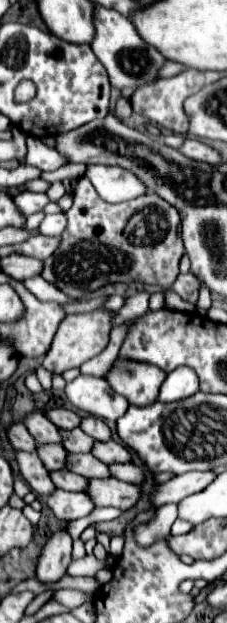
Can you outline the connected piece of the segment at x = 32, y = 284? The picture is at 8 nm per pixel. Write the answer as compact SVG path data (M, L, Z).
M35 276L35 278L27 278L23 280L25 288L31 290L31 294L35 294L39 300L43 302L59 302L59 304L65 304L65 302L73 302L71 298L67 298L65 294L61 294L61 290L55 290L55 286L51 286L47 280L43 280L41 276Z

